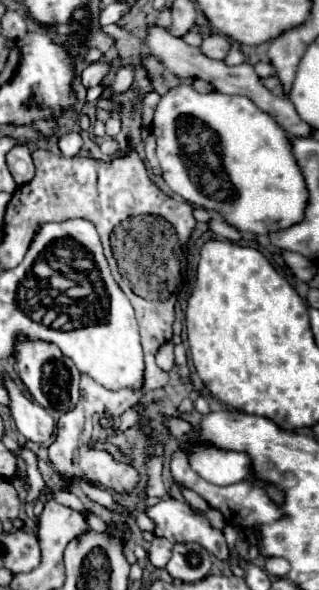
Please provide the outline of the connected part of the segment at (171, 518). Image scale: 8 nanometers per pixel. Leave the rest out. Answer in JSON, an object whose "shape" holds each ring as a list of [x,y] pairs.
{"shape":[[[166,497],[166,499],[160,499],[156,505],[148,507],[146,513],[156,523],[156,535],[158,537],[166,537],[172,543],[182,543],[182,545],[194,541],[194,543],[200,543],[206,551],[210,551],[216,559],[220,559],[220,561],[230,559],[230,549],[228,549],[228,543],[226,543],[222,531],[212,527],[212,523],[206,519],[206,515],[196,511],[196,509],[192,509],[188,503]]]}

